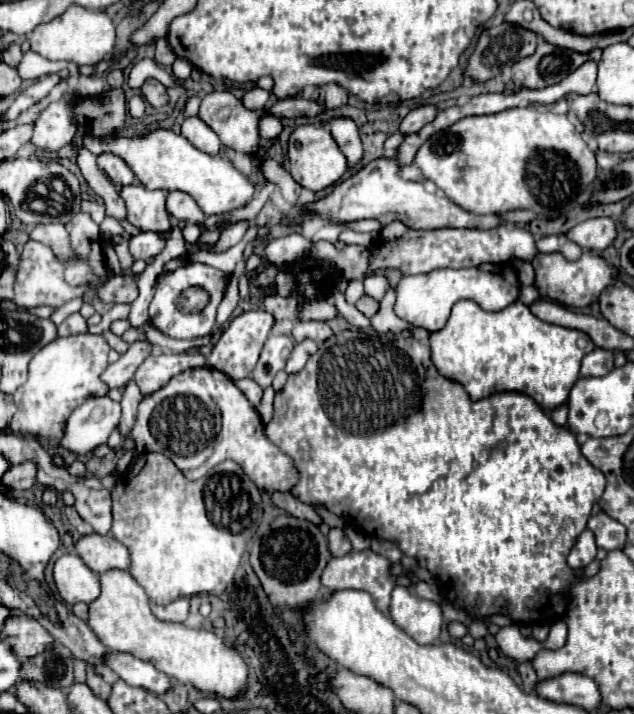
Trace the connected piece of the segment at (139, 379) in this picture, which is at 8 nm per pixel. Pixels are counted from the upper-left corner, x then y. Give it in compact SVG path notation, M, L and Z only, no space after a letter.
M190 352L150 354L136 370L134 380L140 386L142 394L146 396L146 394L166 386L174 374L188 370L188 368L196 368L196 366L206 366L206 358L198 352L194 352L194 354L190 354Z

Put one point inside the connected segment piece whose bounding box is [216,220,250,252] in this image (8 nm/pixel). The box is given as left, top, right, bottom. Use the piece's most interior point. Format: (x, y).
(233, 233)

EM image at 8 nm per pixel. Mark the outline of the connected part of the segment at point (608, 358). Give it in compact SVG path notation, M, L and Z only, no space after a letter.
M594 348L582 360L580 376L604 376L614 368L614 354L602 348Z

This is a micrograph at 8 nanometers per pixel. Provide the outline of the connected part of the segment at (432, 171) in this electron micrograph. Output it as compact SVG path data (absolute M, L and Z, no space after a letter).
M510 108L510 110L502 110L496 114L488 114L488 116L468 116L458 120L456 124L452 124L450 128L430 136L418 150L414 162L418 164L418 168L422 170L424 178L432 180L452 202L456 202L460 208L472 212L472 214L504 214L510 210L534 210L538 214L552 214L558 216L558 210L562 210L562 206L566 206L568 202L572 202L580 192L584 192L588 188L588 184L596 178L596 160L594 160L594 152L586 146L586 142L582 140L580 132L576 132L574 124L560 114L554 114L550 110L540 110L540 108Z

